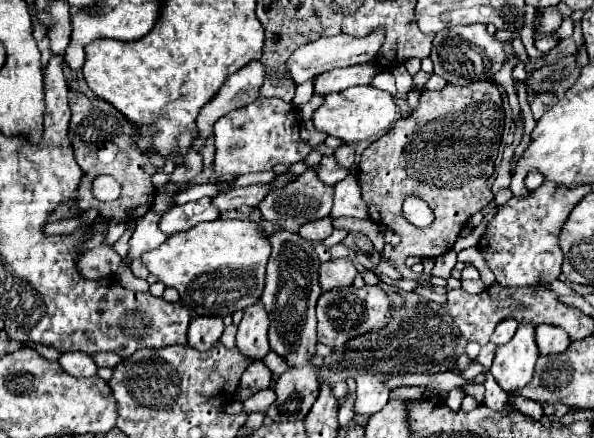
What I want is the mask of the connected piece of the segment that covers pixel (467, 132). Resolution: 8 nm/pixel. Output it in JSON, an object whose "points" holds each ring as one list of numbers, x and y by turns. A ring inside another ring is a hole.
{"points":[[493,80,473,82,463,88,447,84,439,92,429,92,429,90,423,92,419,98,417,110,413,110,409,118,397,120,385,136,381,136,363,152,357,180,363,190,363,200,369,206,369,216,373,222,381,226,389,226,401,236,401,242,391,250,391,256,389,256,391,264,401,266,409,256,435,258,449,252,459,232,469,222,469,218,493,200,493,192,487,186,487,182,473,182,465,178,465,172,467,174,493,174,503,126,505,126,503,96,501,96,499,86],[407,196,423,198,431,206,435,220,429,228,417,228,405,220,401,212,401,204]]}

